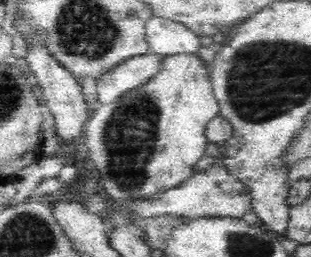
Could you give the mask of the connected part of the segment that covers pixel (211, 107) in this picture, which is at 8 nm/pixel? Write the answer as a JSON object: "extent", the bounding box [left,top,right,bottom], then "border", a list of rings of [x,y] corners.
{"extent":[83,54,219,227],"border":[[[187,54],[165,57],[164,68],[147,85],[123,94],[118,102],[101,104],[86,121],[83,134],[93,162],[90,167],[96,168],[100,173],[97,184],[106,201],[105,212],[124,214],[131,220],[127,225],[143,227],[145,218],[137,214],[138,204],[156,200],[162,193],[180,186],[196,173],[194,166],[206,154],[206,144],[209,142],[206,136],[207,126],[219,114],[210,72],[197,55]]]}

